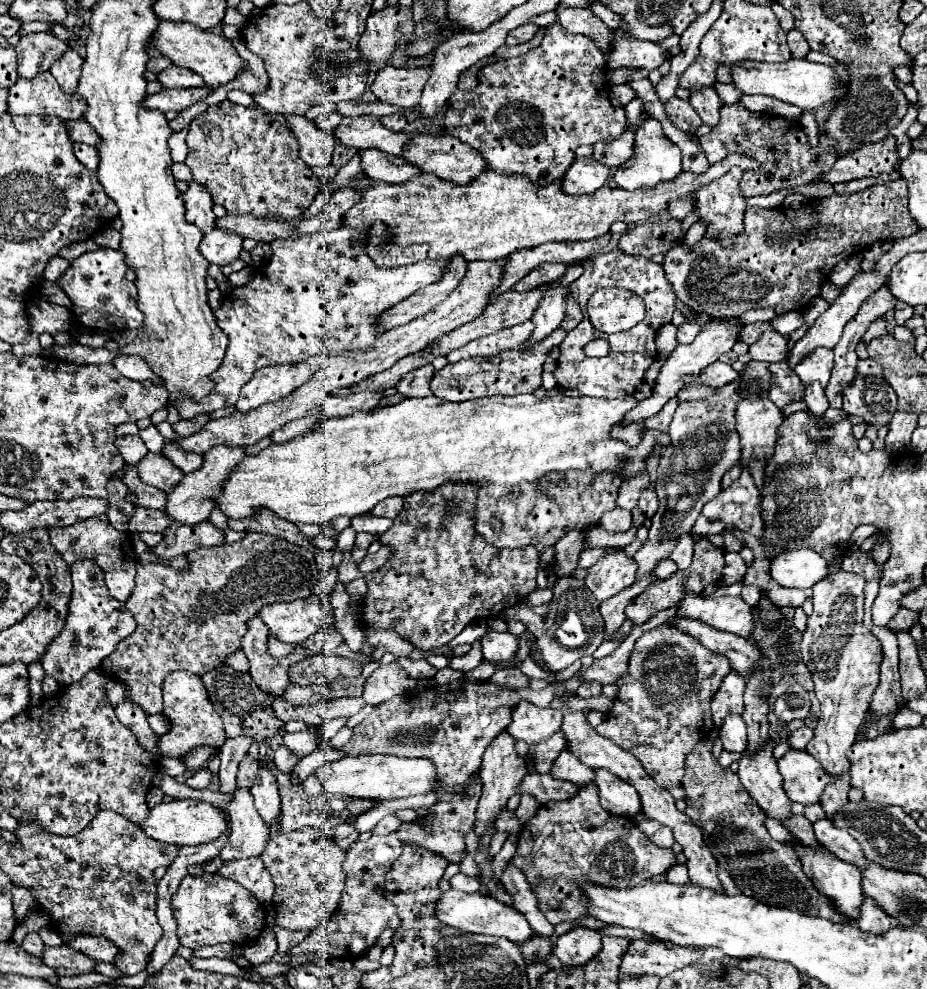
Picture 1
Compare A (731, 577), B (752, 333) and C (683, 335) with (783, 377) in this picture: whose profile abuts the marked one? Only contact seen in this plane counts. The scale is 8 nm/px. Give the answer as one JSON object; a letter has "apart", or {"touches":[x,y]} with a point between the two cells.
{"A":"apart","B":"apart","C":"apart"}

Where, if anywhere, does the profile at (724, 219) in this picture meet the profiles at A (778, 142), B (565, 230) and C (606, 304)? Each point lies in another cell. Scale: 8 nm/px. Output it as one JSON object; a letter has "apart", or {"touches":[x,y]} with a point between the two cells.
{"A":{"touches":[740,193]},"B":{"touches":[718,179]},"C":"apart"}

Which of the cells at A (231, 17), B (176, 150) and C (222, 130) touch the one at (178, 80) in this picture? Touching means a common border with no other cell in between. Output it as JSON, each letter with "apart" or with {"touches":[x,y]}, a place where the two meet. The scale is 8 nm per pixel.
{"A":"apart","B":"apart","C":"apart"}

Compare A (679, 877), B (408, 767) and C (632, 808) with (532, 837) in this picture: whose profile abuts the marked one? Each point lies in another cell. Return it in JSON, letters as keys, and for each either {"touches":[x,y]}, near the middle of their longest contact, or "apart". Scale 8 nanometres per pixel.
{"A":{"touches":[670,867]},"B":"apart","C":{"touches":[603,807]}}

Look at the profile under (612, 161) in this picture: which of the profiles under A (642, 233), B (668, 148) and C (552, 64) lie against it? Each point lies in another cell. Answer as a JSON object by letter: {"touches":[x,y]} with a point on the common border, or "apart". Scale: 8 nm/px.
{"A":"apart","B":{"touches":[632,151]},"C":{"touches":[610,139]}}

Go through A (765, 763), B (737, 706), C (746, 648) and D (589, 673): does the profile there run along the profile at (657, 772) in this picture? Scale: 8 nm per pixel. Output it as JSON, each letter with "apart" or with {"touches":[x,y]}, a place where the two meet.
{"A":"apart","B":{"touches":[711,700]},"C":{"touches":[701,643]},"D":{"touches":[632,649]}}

